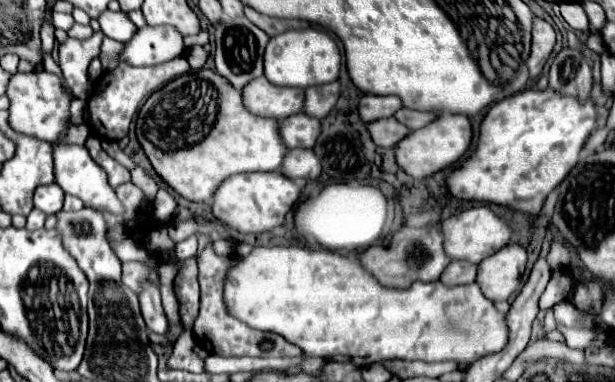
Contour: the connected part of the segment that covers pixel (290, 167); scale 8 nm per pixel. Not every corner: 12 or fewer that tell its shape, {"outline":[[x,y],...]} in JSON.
{"outline":[[291,149],[281,171],[317,179],[321,163],[313,149]]}

